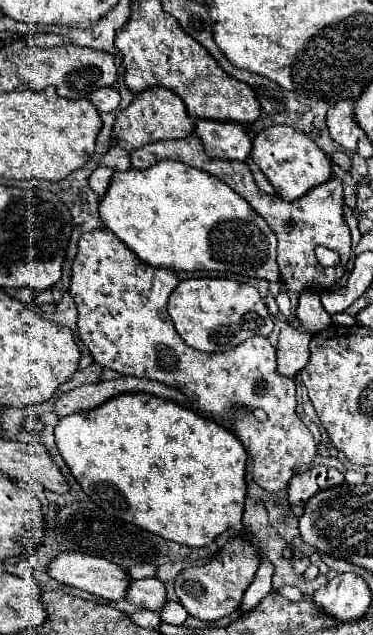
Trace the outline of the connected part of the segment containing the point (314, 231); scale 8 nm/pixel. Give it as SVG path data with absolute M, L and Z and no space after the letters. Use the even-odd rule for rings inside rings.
M190 134L188 138L182 140L162 140L162 142L152 142L146 144L134 152L130 152L130 162L134 170L146 170L152 164L160 160L180 160L186 162L188 166L200 168L218 180L226 182L232 190L236 190L246 202L272 226L276 238L278 238L278 268L280 268L280 280L282 284L294 292L300 294L304 290L328 290L332 284L336 284L346 268L348 256L350 256L350 234L348 234L348 224L344 222L344 198L342 198L342 184L338 178L332 178L316 188L312 188L308 194L304 194L298 200L286 202L280 196L268 196L260 192L260 188L254 182L254 176L248 168L246 162L238 160L220 160L220 158L210 158L196 134ZM316 246L326 246L334 250L340 256L340 262L336 266L320 266L316 260Z

